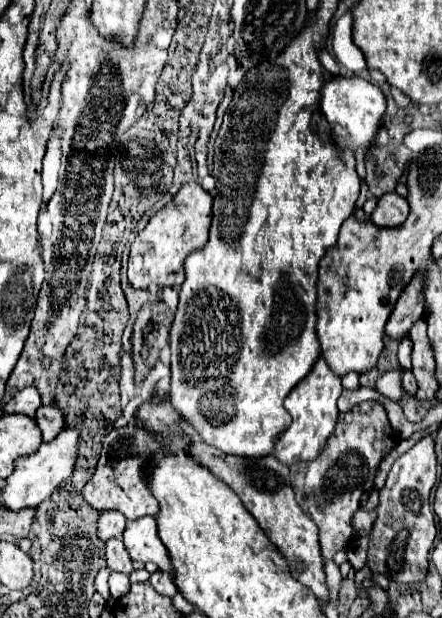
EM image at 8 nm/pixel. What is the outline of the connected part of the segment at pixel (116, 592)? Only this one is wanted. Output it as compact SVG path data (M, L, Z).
M110 573L108 583L110 583L112 599L118 599L118 597L126 595L128 589L130 589L130 579L128 579L128 575L122 575L122 573Z

